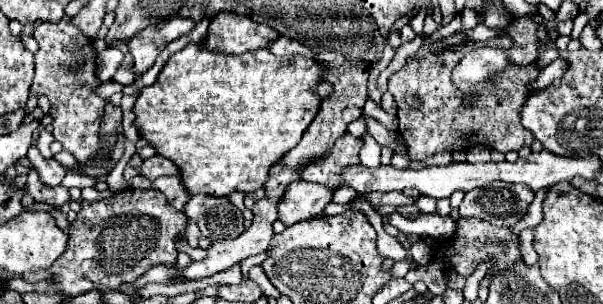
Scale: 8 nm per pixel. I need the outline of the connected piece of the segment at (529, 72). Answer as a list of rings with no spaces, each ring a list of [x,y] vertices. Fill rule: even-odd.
[[[468,41],[462,49],[446,49],[442,53],[428,53],[420,59],[408,57],[406,65],[394,73],[388,81],[388,91],[394,95],[398,103],[398,119],[400,119],[400,135],[408,147],[408,155],[412,161],[424,161],[438,151],[460,151],[470,149],[474,145],[484,145],[488,149],[508,153],[520,151],[522,147],[532,145],[534,137],[520,123],[520,109],[530,95],[528,85],[538,77],[536,65],[528,67],[510,67],[496,76],[493,83],[478,85],[476,107],[464,109],[462,100],[469,95],[456,93],[452,85],[452,69],[456,63],[474,49],[476,43]]]

